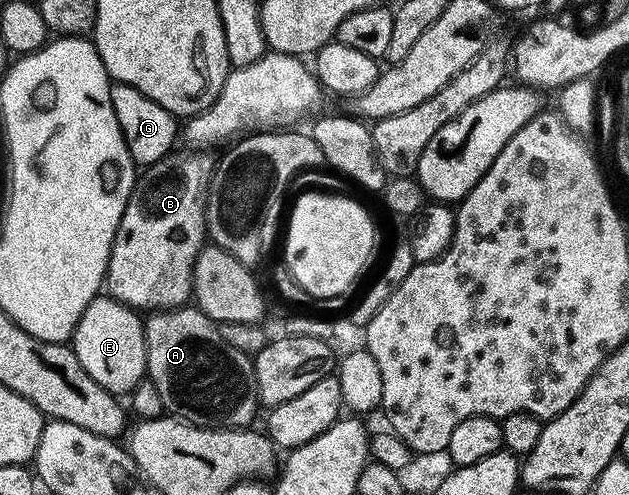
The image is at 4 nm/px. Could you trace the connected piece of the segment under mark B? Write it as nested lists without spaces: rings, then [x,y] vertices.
[[[206,148],[178,149],[142,170],[111,245],[106,292],[134,309],[180,308],[193,291],[192,271],[206,238],[207,192],[217,161]]]

